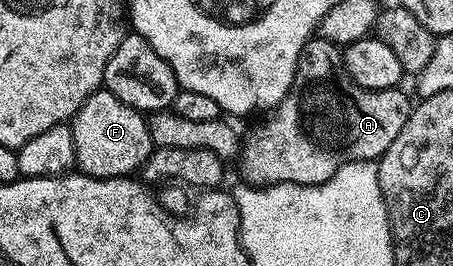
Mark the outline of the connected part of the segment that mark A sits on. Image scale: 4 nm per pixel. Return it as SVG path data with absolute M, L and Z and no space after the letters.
M316 35L305 43L297 59L297 92L292 91L281 104L270 110L269 116L241 141L237 158L239 173L248 185L324 185L336 171L350 161L378 162L383 152L397 139L405 119L413 108L402 88L363 89L348 75L343 65L343 49L329 39Z

